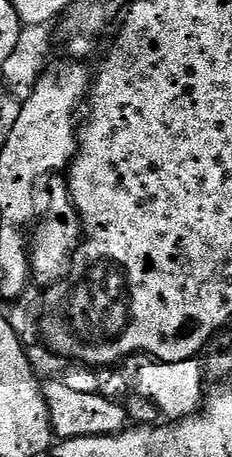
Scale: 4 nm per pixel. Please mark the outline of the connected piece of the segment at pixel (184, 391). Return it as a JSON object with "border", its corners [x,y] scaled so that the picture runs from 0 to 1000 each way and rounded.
{"border":[[[565,777],[522,796],[517,810],[556,836],[565,858],[595,860],[621,873],[547,875],[552,915],[586,930],[672,930],[694,923],[685,895],[711,906],[720,919],[802,917],[823,908],[849,906],[875,888],[871,869],[879,864],[879,829],[888,832],[888,807],[858,783],[806,786],[776,792],[698,792],[659,783],[651,777]]]}

